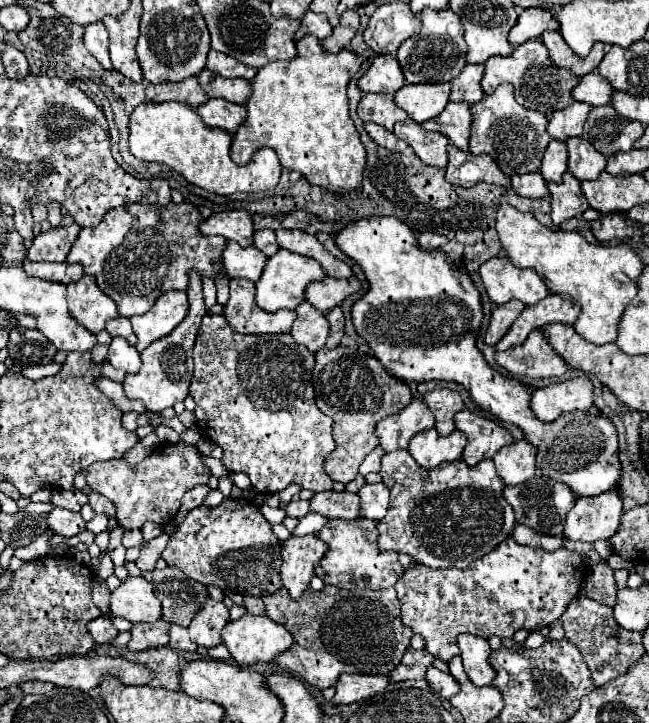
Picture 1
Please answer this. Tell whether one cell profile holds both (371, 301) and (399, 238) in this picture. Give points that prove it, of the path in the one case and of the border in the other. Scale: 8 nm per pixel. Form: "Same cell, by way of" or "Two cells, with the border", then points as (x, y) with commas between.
Same cell, by way of (384, 276)

